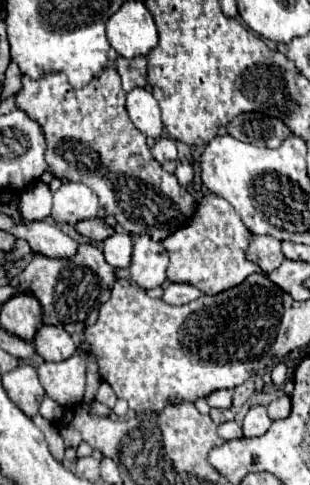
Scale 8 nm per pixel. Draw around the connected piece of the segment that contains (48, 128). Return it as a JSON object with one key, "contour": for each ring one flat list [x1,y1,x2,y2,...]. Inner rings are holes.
{"contour":[[114,67,104,69,94,77,86,87,72,89,66,75,62,73,44,73,40,79,30,79,22,75,22,89,16,93,16,107,26,111,30,119,40,123,46,139,46,163,48,173,62,183,80,181,88,185,100,199,106,215,116,217,118,225,130,235,150,235,154,241,166,239,174,229,182,227,194,211,194,199,178,183,178,179,162,169,162,165,152,157,150,147,146,145,146,135,140,133,130,121,124,107,126,91,122,89,120,75]]}

